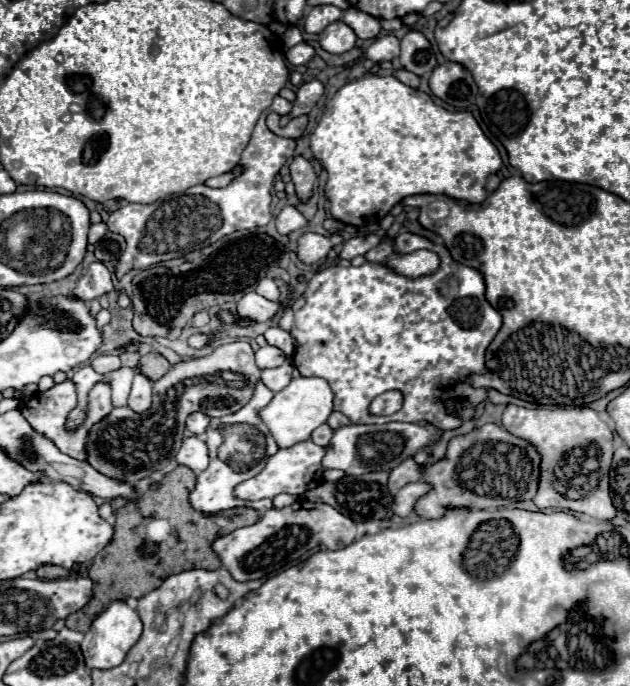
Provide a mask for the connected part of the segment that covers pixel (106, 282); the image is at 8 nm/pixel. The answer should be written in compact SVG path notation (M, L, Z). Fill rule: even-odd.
M95 261L89 265L87 273L79 279L77 283L77 289L73 291L75 297L83 299L83 301L91 301L95 297L101 297L103 293L109 293L113 291L113 283L111 283L111 275L109 275L109 269L101 263L101 261Z

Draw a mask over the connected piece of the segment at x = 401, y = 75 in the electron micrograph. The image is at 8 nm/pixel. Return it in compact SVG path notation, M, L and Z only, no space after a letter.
M397 69L393 75L395 75L401 83L405 83L405 85L409 85L409 87L413 87L413 89L419 87L419 77L417 77L415 73L407 71L407 69Z

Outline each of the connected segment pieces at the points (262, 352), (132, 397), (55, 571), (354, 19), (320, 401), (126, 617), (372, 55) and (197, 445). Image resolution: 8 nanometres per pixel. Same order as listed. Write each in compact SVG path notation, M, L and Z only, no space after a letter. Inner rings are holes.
M265 345L255 353L255 363L259 369L271 369L271 367L279 367L285 361L285 355L281 349Z
M139 365L135 367L135 379L129 393L129 407L135 413L143 413L151 407L151 381L141 373Z
M43 565L37 569L37 575L41 579L59 579L59 577L69 577L69 571L57 565Z
M349 7L345 9L343 17L341 17L353 31L359 39L375 39L381 31L381 25L379 25L379 19L375 19L373 15L369 13L363 13L355 7Z
M293 377L291 383L273 395L267 407L259 411L259 419L267 425L279 447L291 447L311 437L311 431L327 421L333 411L333 391L327 381L319 377Z
M111 601L109 607L95 617L95 621L91 623L91 629L85 633L85 639L81 641L81 651L87 667L111 669L121 665L127 651L139 641L139 637L141 637L141 619L137 611L131 609L125 601Z
M389 33L385 37L375 39L365 49L365 53L361 53L359 59L369 59L375 63L381 63L381 61L391 61L395 57L399 57L399 39L393 33Z
M185 437L181 443L181 449L177 453L177 463L189 467L193 473L201 473L207 469L209 457L207 457L207 445L201 437Z

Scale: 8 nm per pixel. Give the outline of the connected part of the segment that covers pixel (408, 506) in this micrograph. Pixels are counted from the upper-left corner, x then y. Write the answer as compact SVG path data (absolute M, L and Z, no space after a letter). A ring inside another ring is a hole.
M415 481L415 483L407 483L405 487L401 487L395 495L393 495L393 513L399 517L407 517L413 513L413 505L415 501L425 495L429 491L429 485L423 481Z

